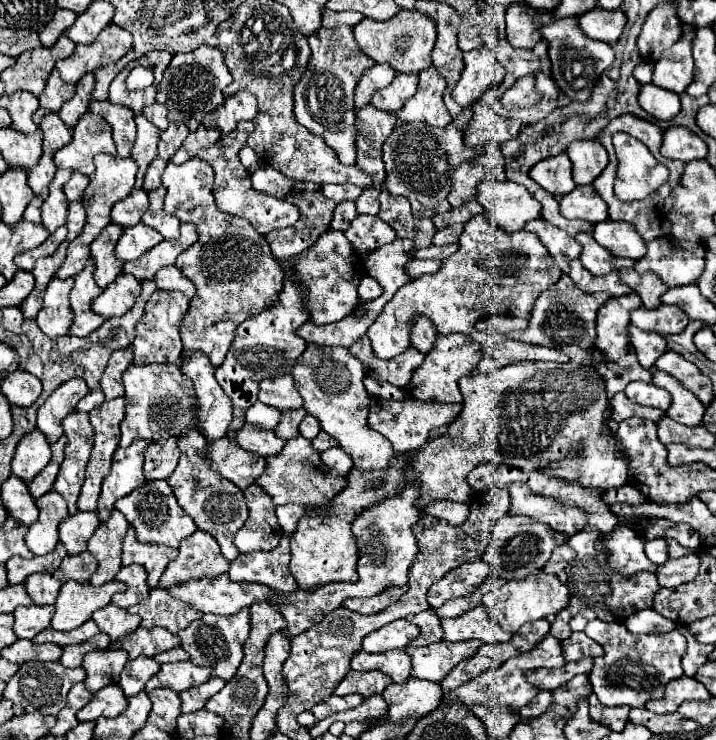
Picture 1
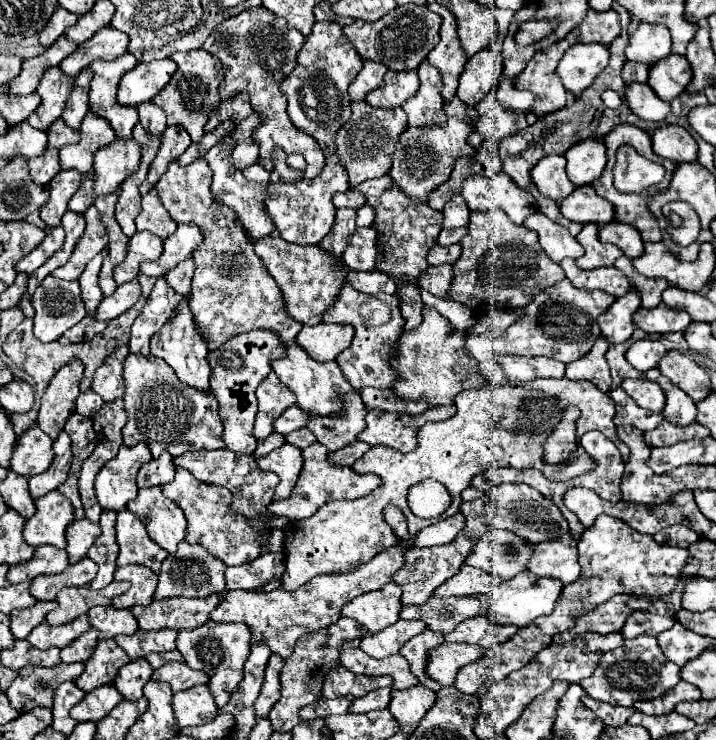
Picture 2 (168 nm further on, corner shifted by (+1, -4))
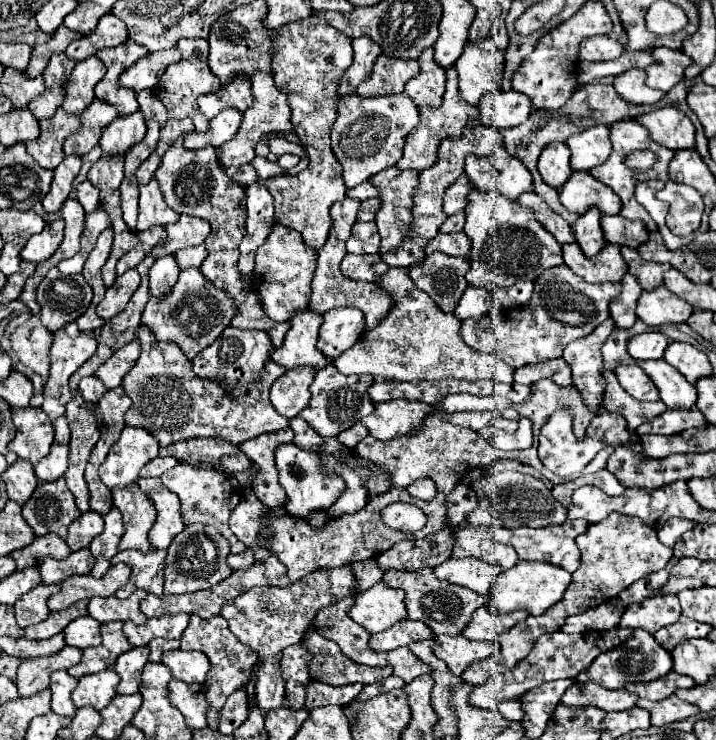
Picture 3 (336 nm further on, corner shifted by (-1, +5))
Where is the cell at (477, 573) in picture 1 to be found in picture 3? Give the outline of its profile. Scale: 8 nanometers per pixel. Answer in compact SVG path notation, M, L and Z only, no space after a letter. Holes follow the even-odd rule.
M467 557L467 559L447 559L439 567L433 569L435 577L441 581L457 583L461 587L469 587L479 595L489 595L491 583L499 575L499 567L491 563L483 563L481 559Z

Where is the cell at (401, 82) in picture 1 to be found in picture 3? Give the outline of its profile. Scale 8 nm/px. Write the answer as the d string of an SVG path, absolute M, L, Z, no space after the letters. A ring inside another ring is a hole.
M379 55L373 63L373 71L357 87L359 97L377 97L377 95L393 95L401 93L405 83L419 73L419 63L415 59L395 59L387 55Z

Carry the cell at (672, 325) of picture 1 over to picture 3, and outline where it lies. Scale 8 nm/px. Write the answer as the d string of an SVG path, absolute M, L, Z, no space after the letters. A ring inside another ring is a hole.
M659 285L655 291L643 291L637 299L637 317L647 325L663 325L663 323L685 323L691 315L693 307L667 291L667 287Z

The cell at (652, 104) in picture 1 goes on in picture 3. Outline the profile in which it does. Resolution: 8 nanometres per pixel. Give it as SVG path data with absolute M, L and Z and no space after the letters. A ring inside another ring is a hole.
M629 69L613 79L613 87L629 103L635 103L635 105L657 103L665 95L665 91L647 87L645 79L647 79L647 73L643 69Z

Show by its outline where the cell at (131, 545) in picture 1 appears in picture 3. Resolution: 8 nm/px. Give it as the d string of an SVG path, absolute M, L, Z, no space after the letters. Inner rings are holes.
M137 481L131 487L113 491L113 505L121 511L125 523L125 535L119 541L119 549L149 551L151 543L147 531L155 523L155 507L151 499L139 491Z

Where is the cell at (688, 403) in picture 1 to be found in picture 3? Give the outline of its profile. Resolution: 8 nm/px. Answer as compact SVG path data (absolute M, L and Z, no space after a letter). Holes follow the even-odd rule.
M663 359L659 361L637 361L637 365L651 377L655 387L659 389L661 401L669 409L691 409L693 403L697 401L697 391L695 385L687 383L679 371L675 371L669 363Z

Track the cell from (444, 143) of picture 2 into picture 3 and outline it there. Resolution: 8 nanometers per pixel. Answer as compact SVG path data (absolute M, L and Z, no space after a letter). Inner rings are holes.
M455 67L447 69L447 91L443 95L441 107L423 107L419 111L421 111L421 121L419 121L417 129L413 129L405 139L403 157L397 161L399 169L423 171L423 169L431 167L437 161L437 149L439 149L441 139L445 139L445 137L461 137L461 131L467 125L467 121L471 117L479 115L477 107L473 107L473 105L469 105L467 101L461 99L459 89L457 89L457 71L455 71Z

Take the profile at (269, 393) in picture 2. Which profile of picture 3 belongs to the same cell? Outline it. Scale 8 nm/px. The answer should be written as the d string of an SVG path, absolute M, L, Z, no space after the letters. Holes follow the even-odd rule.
M147 325L139 327L137 341L141 345L141 355L135 367L123 377L123 389L133 401L125 413L125 423L149 431L159 439L161 447L169 447L175 441L191 437L221 437L233 445L239 445L257 435L289 427L289 421L279 415L269 401L273 381L285 373L273 359L267 359L259 381L227 393L221 383L195 375L185 353L175 347L175 343L155 339Z

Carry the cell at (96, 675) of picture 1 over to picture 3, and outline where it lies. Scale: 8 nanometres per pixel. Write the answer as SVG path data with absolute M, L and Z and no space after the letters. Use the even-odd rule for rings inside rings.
M121 621L101 625L101 637L103 637L101 645L85 649L81 661L77 665L73 665L71 669L67 669L69 675L81 677L87 673L95 673L95 671L99 673L103 669L109 669L109 667L113 667L115 659L121 653L131 649L127 637L123 635L123 623Z

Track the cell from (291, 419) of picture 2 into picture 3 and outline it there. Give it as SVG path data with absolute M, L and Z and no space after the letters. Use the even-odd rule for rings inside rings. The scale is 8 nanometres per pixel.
M295 367L295 371L283 373L271 387L271 403L275 411L287 419L297 417L297 413L309 403L309 385L315 371L311 367Z

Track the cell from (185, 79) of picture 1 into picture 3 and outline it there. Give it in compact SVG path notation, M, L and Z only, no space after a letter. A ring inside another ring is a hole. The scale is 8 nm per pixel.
M179 39L177 43L183 59L171 67L167 67L167 71L163 73L163 77L159 79L159 83L155 85L155 95L163 101L163 105L169 111L169 117L175 119L185 119L189 117L195 125L195 131L205 131L209 121L205 119L205 115L199 111L197 107L197 97L203 93L213 93L219 91L221 83L219 79L211 73L211 69L207 67L207 55L209 55L209 43L207 39Z

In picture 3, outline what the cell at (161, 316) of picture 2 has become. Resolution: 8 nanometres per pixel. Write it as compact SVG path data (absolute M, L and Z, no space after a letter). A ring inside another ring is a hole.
M167 255L163 259L157 259L155 265L149 269L151 295L157 295L157 297L167 295L167 291L171 291L171 287L175 285L177 277L179 277L179 267L175 261L175 255Z

